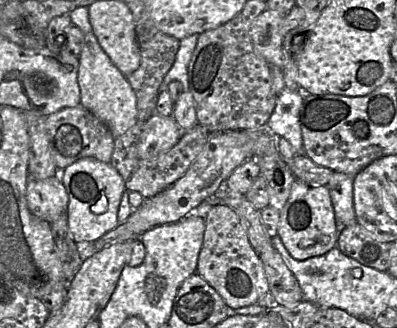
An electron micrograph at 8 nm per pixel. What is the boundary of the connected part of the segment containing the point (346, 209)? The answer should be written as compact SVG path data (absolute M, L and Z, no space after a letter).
M333 172L327 184L336 221L342 222L344 225L349 225L357 221L354 209L353 179L354 177L344 173Z

